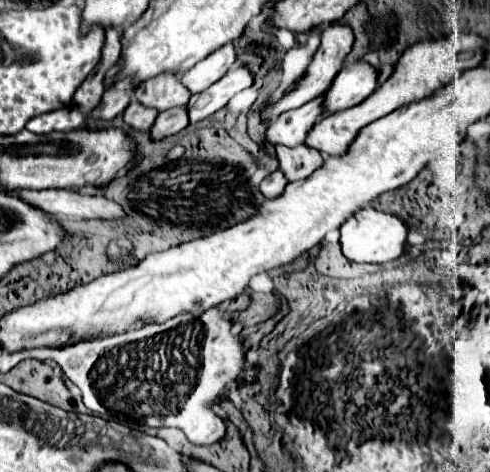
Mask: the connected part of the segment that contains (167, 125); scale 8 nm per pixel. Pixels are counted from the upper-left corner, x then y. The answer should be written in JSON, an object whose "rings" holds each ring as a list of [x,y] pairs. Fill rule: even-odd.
{"rings":[[[186,107],[162,111],[162,113],[156,117],[156,121],[154,121],[152,129],[150,129],[150,139],[152,139],[152,141],[160,141],[160,139],[164,139],[164,137],[176,135],[176,133],[180,133],[186,125],[188,125]]]}

